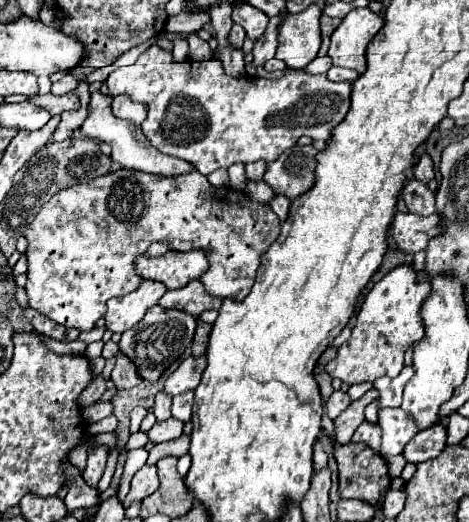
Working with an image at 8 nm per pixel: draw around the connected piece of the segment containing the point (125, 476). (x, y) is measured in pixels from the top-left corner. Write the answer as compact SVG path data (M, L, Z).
M144 448L128 451L118 492L118 498L121 503L129 492L130 483L134 474L146 464L148 454L148 451L146 451Z

